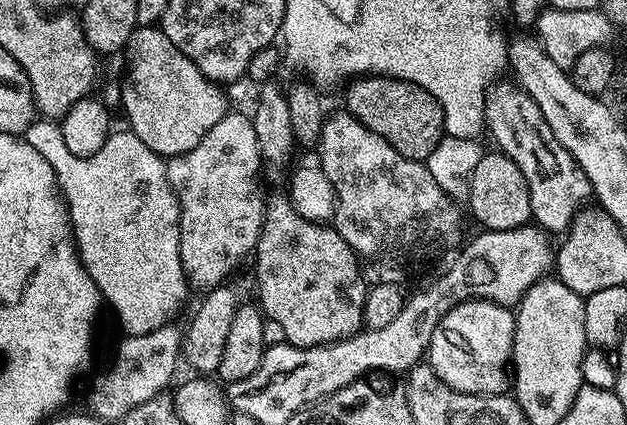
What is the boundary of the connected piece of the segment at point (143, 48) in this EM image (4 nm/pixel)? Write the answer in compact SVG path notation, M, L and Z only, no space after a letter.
M153 25L135 29L130 37L126 56L129 56L130 60L126 78L121 83L121 109L124 108L131 133L163 158L171 158L191 151L204 138L208 129L229 113L230 106L223 92L225 89L219 83L204 77L196 64L168 39L161 27Z

